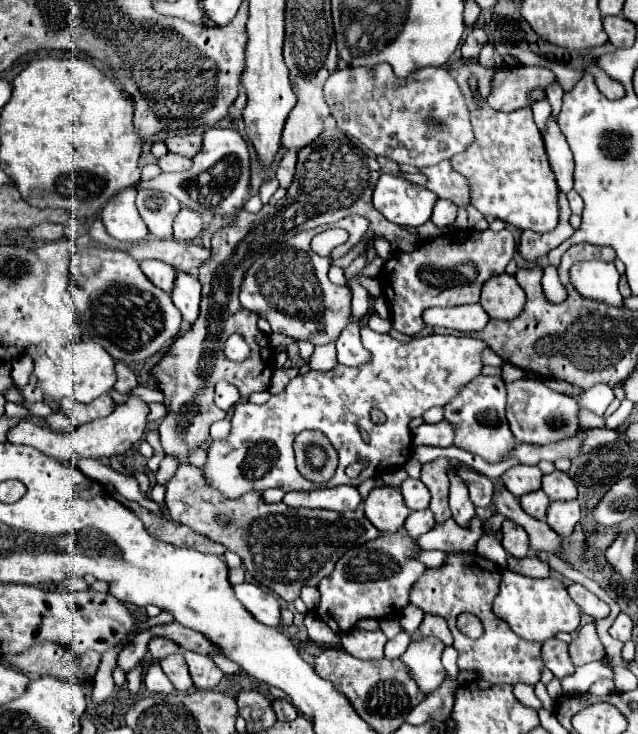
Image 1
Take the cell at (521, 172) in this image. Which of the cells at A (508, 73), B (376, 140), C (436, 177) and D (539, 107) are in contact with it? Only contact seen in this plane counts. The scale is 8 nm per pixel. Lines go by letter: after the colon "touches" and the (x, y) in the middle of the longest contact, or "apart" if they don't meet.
A: touches (507, 111)
B: touches (469, 117)
C: touches (463, 177)
D: touches (534, 120)

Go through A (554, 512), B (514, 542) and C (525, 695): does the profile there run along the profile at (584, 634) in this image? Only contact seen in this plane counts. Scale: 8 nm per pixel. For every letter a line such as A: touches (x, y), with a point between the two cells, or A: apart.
A: apart
B: apart
C: apart

